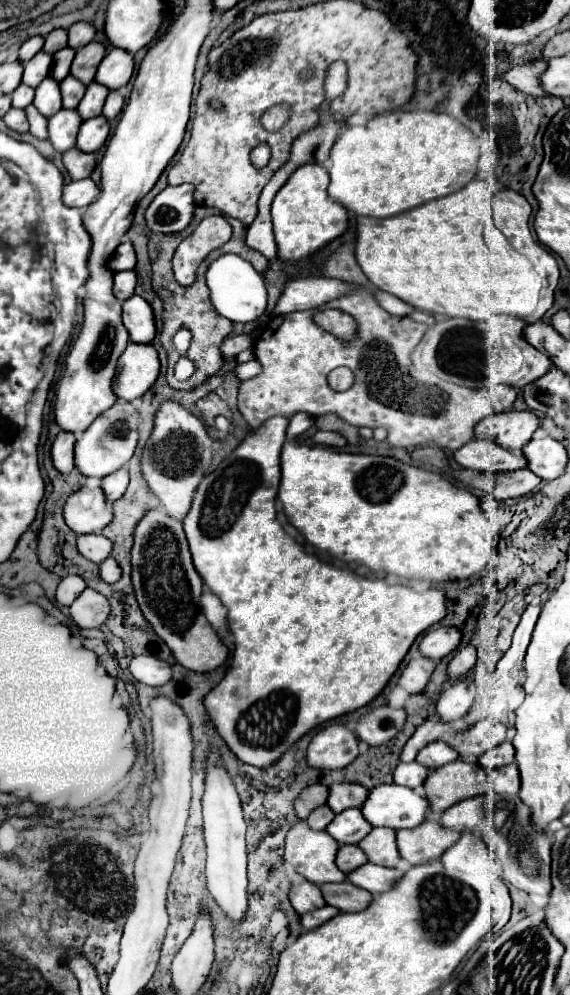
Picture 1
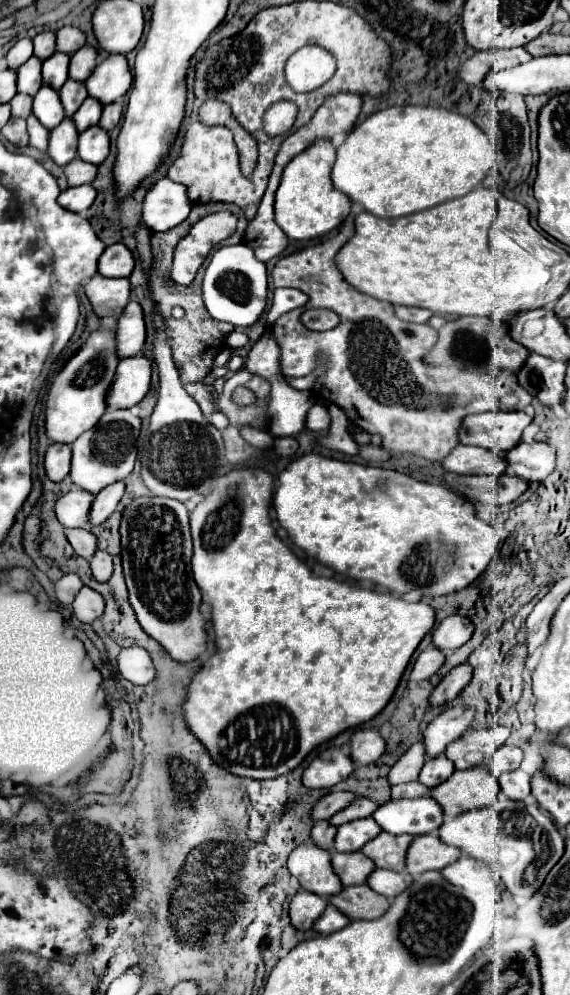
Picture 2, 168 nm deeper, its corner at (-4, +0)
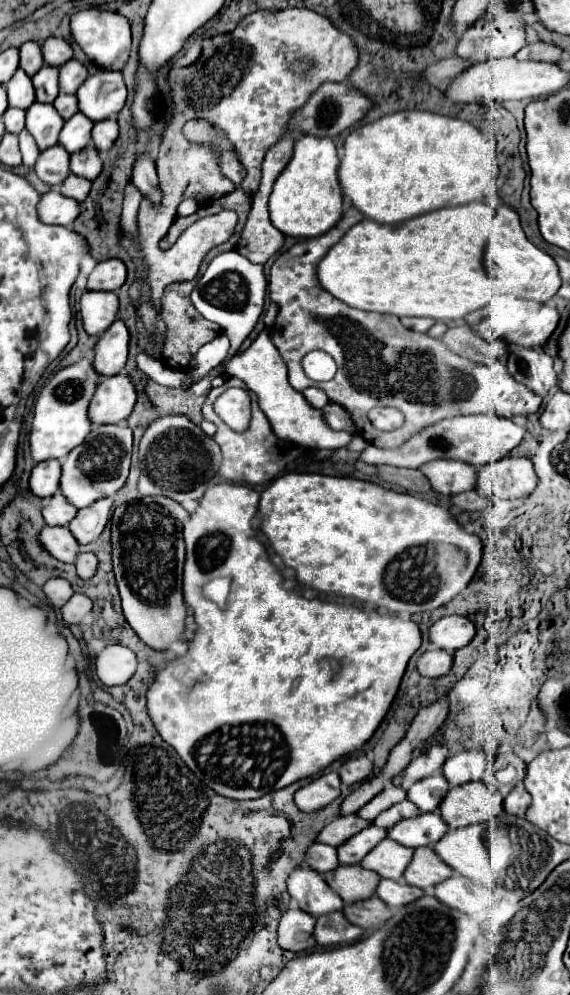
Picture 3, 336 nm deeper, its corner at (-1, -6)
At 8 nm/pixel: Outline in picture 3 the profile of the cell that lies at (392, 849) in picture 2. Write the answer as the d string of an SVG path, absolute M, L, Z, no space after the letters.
M383 838L363 860L361 866L377 872L381 878L401 880L407 864L413 858L413 850L393 842L391 838Z

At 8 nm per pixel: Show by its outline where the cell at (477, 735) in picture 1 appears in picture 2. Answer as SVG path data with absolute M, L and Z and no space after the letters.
M504 726L468 730L460 740L454 740L446 748L446 756L454 762L456 770L486 766L488 760L506 742L508 736L510 736L510 730Z

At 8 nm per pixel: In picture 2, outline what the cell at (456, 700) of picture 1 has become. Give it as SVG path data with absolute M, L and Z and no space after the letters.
M448 708L440 716L436 716L424 730L422 742L426 748L426 760L444 754L444 748L452 740L458 740L470 728L472 718L474 718L472 708Z

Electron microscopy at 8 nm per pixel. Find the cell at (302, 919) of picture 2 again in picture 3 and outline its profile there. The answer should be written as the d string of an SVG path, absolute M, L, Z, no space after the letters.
M289 908L279 922L279 946L293 952L313 948L315 946L313 928L315 928L315 916L299 908Z

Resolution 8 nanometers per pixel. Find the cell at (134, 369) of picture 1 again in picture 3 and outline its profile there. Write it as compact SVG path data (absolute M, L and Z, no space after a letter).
M127 374L105 376L91 400L89 416L93 424L119 424L129 418L137 402L133 380Z

